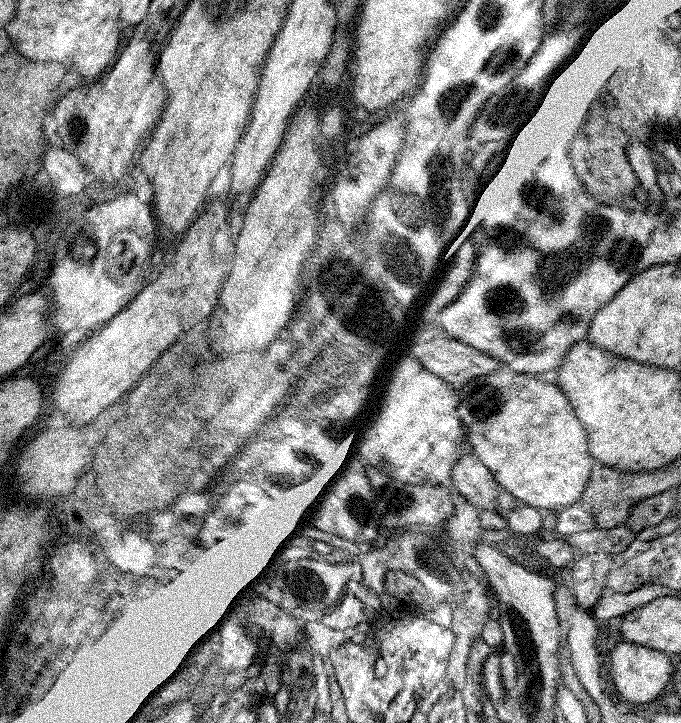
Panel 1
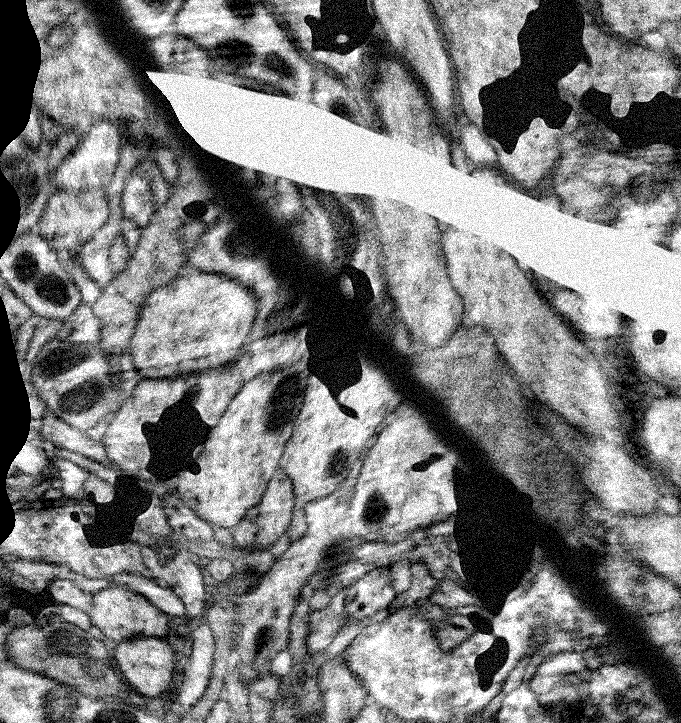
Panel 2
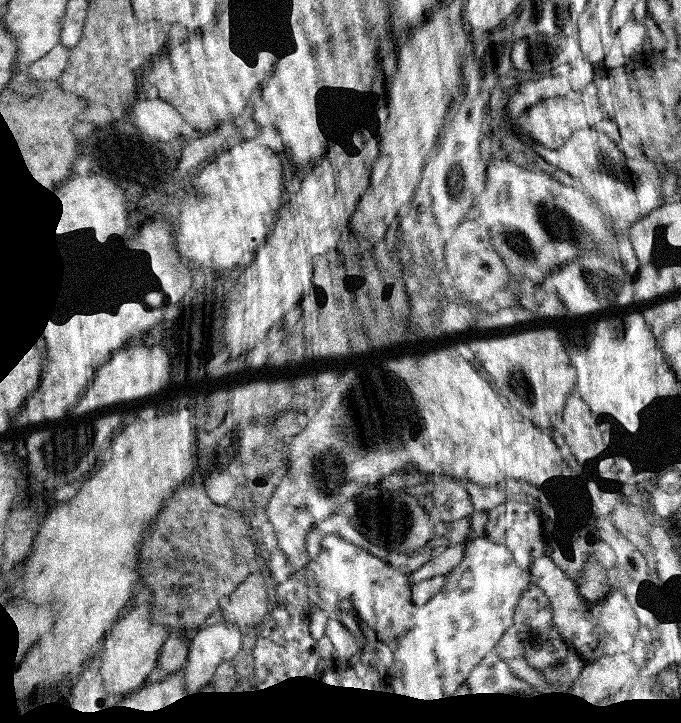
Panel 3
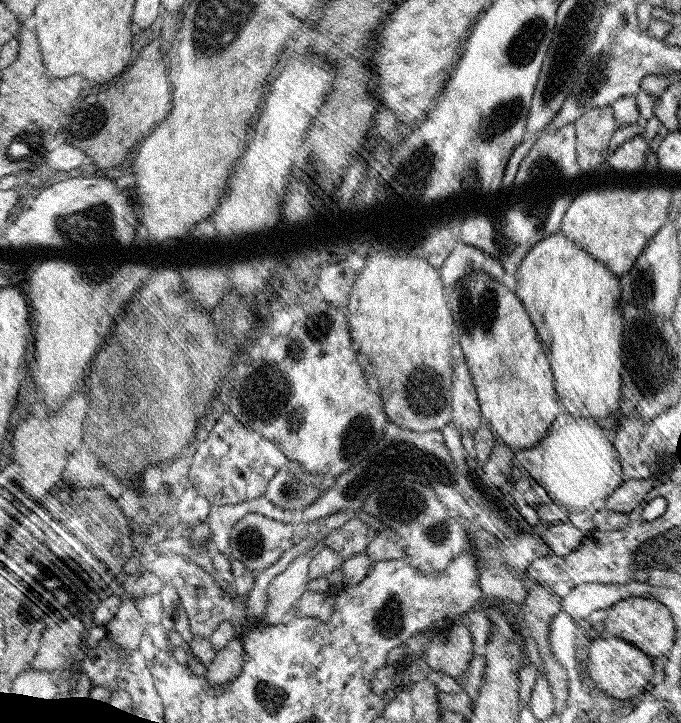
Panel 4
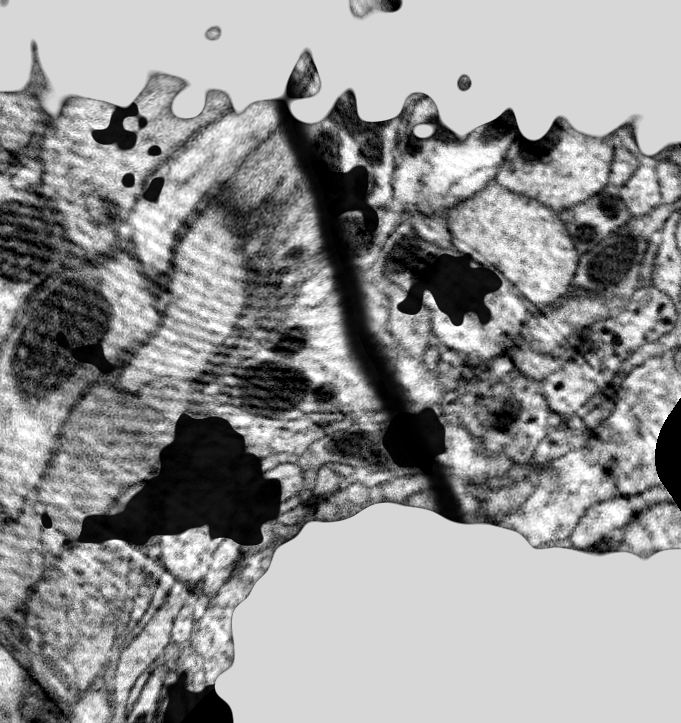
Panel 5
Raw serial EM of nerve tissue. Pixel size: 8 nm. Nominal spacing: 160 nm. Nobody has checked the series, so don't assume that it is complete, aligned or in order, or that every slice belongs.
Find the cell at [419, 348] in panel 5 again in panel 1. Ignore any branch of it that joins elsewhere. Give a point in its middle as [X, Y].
[477, 486]

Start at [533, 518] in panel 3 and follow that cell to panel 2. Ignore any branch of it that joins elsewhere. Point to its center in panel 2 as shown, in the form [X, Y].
[374, 592]

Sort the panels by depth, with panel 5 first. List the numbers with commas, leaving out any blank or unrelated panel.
5, 4, 1, 2, 3

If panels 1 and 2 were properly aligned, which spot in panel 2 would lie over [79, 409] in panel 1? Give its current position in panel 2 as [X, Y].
[611, 441]

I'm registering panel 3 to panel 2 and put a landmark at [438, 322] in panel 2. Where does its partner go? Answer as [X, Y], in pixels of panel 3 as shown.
[356, 247]

